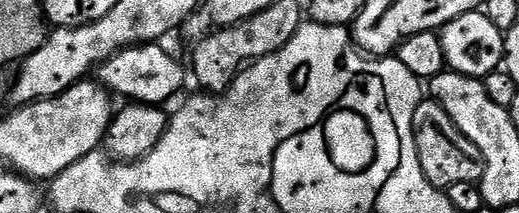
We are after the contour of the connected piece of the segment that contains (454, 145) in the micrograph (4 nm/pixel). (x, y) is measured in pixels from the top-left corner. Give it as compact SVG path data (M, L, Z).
M424 98L416 106L414 137L420 154L420 164L426 177L436 187L449 190L456 182L478 184L486 169L486 159L476 145L448 118L446 111L432 99Z

